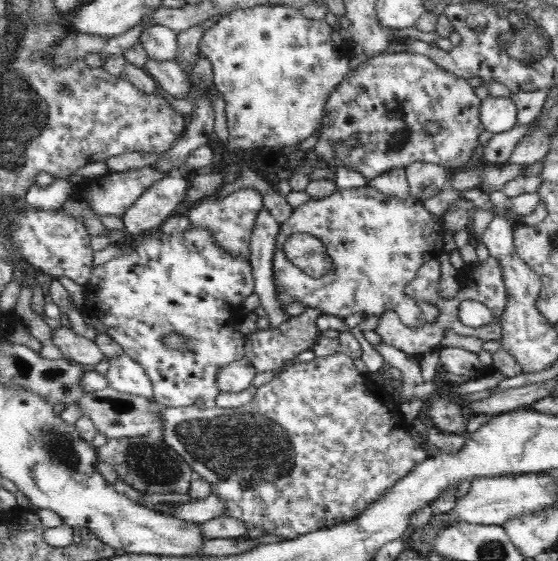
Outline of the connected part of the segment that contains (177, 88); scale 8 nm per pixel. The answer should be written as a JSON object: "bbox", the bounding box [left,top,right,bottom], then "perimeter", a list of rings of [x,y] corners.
{"bbox":[144,56,192,99],"perimeter":[[[148,56],[144,70],[157,81],[162,91],[167,91],[176,99],[183,98],[192,86],[188,82],[188,75],[174,59],[164,61]]]}

